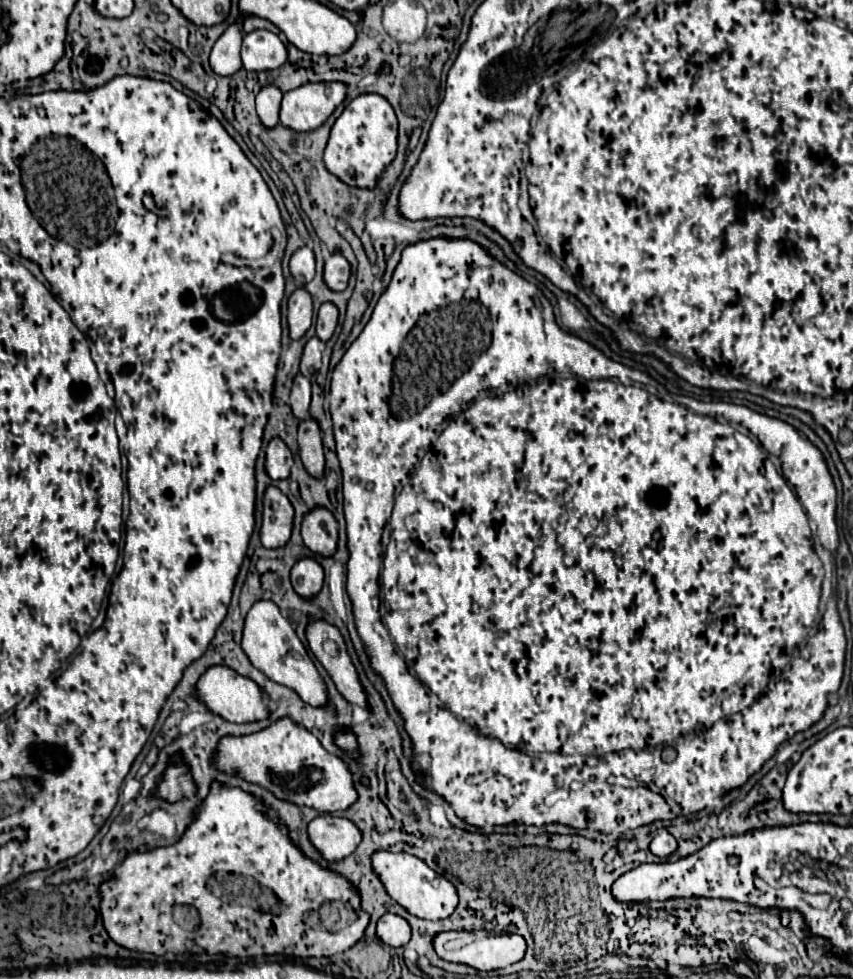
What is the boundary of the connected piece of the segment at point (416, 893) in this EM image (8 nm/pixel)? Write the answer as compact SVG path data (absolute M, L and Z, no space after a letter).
M379 851L373 855L373 869L379 873L387 893L401 905L405 907L411 915L421 917L421 919L431 919L431 921L439 921L449 917L457 903L457 889L455 885L445 879L443 875L435 873L425 861L421 861L415 855L409 853L391 853L391 851Z

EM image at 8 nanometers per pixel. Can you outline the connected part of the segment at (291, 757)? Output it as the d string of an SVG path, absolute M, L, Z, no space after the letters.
M287 717L253 735L223 737L219 741L215 763L223 771L235 771L239 777L263 785L281 799L319 809L323 813L345 811L359 799L349 765L341 757L331 755L313 733L307 733L307 729L295 725Z

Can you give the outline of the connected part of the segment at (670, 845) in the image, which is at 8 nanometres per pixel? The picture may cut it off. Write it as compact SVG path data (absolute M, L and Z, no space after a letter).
M661 831L653 841L651 841L651 853L659 855L659 857L667 857L677 849L677 841L673 835L669 835L667 831Z

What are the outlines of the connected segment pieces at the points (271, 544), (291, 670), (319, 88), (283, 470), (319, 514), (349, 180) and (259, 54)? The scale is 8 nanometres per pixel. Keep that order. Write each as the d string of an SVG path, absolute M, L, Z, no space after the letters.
M269 487L265 491L265 507L263 507L263 525L261 525L261 543L265 549L285 547L291 539L295 509L291 501L277 489Z
M257 601L251 607L251 611L247 613L247 619L245 619L241 647L247 653L249 661L259 671L263 671L269 679L297 691L297 695L311 707L327 707L329 705L327 685L325 685L321 673L317 671L315 663L311 661L305 645L299 641L297 633L293 631L289 619L285 619L281 615L279 607L273 601Z
M307 83L287 91L281 103L281 125L293 131L315 131L345 99L343 83Z
M275 437L267 445L265 453L267 453L265 469L267 469L269 477L273 481L277 481L277 479L289 479L291 467L293 467L293 455L291 455L289 447L279 437Z
M317 507L311 513L305 515L303 519L303 527L301 527L301 535L305 545L321 555L321 557L333 557L337 551L337 521L333 517L331 511Z
M381 95L355 97L331 129L325 149L325 167L343 183L355 187L375 187L383 169L393 161L397 151L397 117L389 101Z
M257 29L243 37L241 61L247 71L277 69L287 61L287 49L275 33Z

